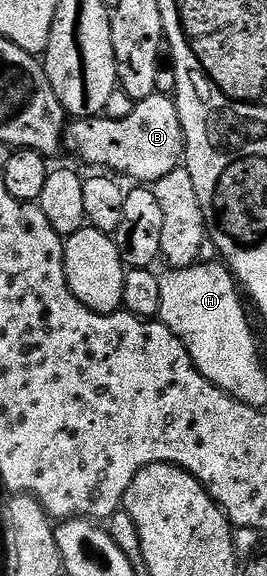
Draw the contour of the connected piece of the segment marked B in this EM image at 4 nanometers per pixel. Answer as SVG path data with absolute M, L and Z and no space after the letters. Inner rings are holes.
M159 93L139 100L130 117L97 117L69 122L65 126L62 143L70 154L96 167L92 169L117 171L112 173L137 179L135 182L140 185L155 185L179 168L184 157L184 130L175 98Z

